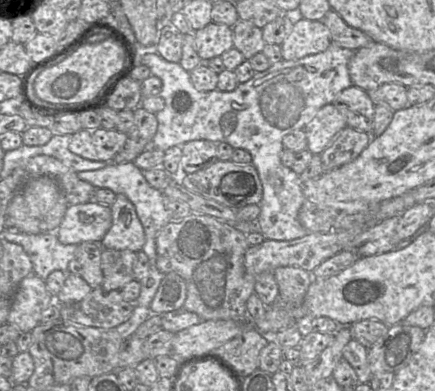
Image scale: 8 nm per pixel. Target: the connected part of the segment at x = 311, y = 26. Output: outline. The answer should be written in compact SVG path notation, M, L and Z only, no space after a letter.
M296 16L292 31L281 44L284 60L298 60L325 51L332 44L328 27L319 20Z

